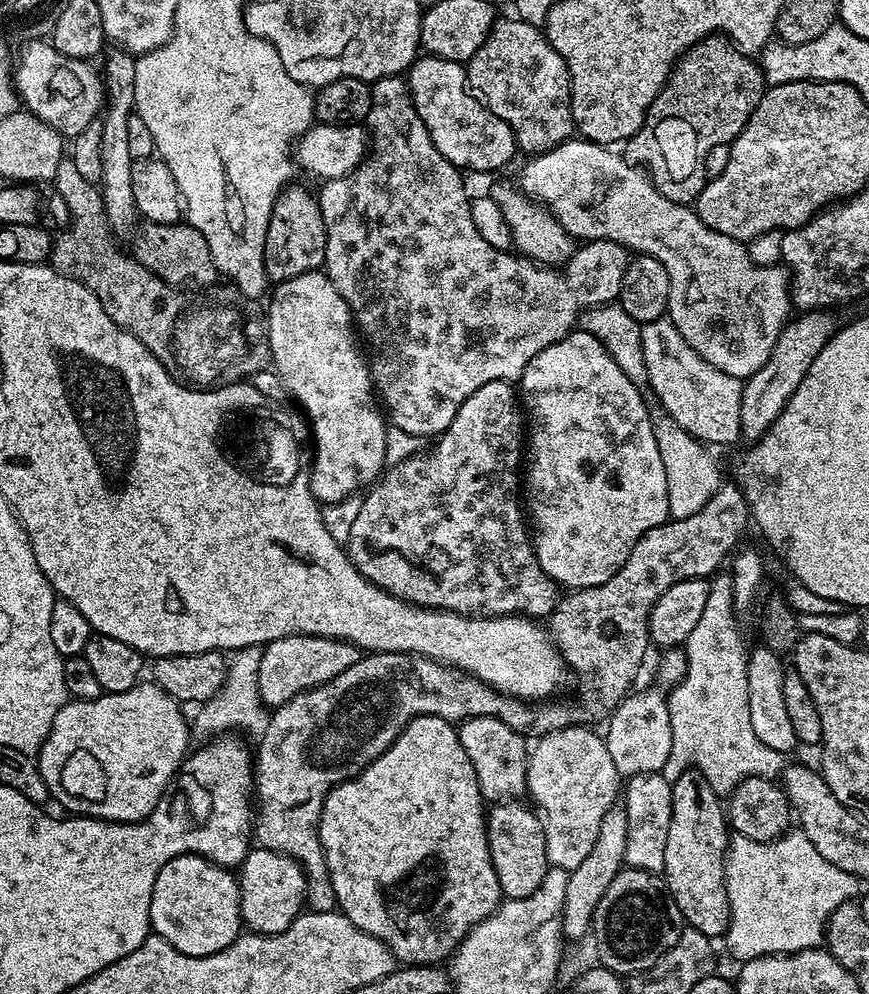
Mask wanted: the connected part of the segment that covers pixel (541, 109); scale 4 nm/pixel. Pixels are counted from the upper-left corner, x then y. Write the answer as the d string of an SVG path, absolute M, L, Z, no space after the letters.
M497 19L490 34L482 46L472 55L466 64L466 75L469 89L487 106L516 136L516 146L521 153L539 154L548 152L564 143L573 135L572 122L572 80L568 77L566 62L550 46L548 37L535 24L528 24L525 20Z

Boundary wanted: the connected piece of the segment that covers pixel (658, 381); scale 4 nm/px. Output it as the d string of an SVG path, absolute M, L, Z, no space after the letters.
M667 315L642 325L641 350L648 372L648 386L658 398L657 403L683 428L703 444L732 444L741 439L741 390L743 381L710 366L679 334Z

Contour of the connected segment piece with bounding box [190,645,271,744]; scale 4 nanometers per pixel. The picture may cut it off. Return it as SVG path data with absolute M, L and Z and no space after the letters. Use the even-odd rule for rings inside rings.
M254 645L248 647L242 647L237 649L233 653L233 660L229 661L227 678L224 682L224 686L220 688L218 694L211 700L206 700L203 704L197 707L195 718L192 718L190 724L190 732L193 739L197 743L204 744L211 741L213 738L223 735L224 733L240 730L236 728L242 728L248 732L256 732L255 734L263 734L266 727L269 725L269 718L271 711L264 705L263 700L258 690L258 669L261 666L261 658L263 654L263 647L261 645Z

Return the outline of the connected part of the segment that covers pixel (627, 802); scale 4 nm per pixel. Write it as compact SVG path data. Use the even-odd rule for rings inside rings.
M658 772L627 777L622 788L622 805L626 810L625 865L647 872L663 873L666 862L666 834L670 834L672 781Z

